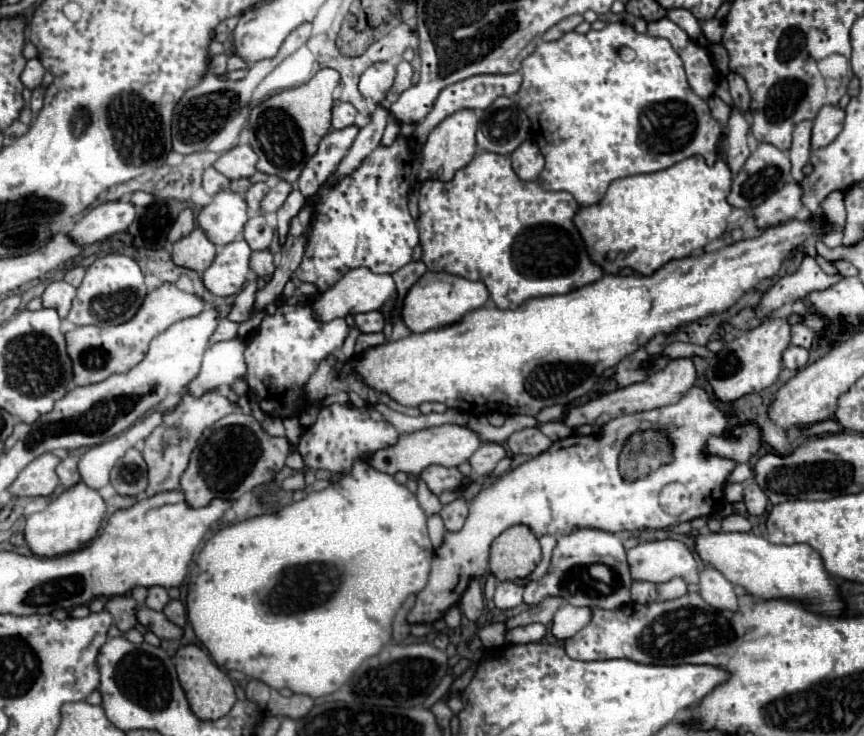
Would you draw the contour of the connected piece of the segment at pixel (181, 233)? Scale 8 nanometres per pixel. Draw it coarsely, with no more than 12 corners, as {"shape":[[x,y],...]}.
{"shape":[[184,208],[174,222],[168,242],[178,242],[196,228],[192,208]]}

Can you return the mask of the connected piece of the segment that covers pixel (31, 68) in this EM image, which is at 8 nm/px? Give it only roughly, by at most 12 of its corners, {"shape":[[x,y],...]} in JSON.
{"shape":[[28,60],[22,82],[34,90],[42,84],[44,66],[40,60]]}

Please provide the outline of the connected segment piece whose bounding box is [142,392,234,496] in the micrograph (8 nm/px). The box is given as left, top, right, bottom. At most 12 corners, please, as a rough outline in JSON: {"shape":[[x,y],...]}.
{"shape":[[184,394],[146,438],[148,496],[176,490],[208,424],[234,412]]}

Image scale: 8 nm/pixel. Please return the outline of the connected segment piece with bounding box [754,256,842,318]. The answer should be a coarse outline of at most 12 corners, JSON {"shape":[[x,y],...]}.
{"shape":[[814,258],[780,278],[754,308],[768,318],[786,302],[826,290],[842,280],[828,276]]}

